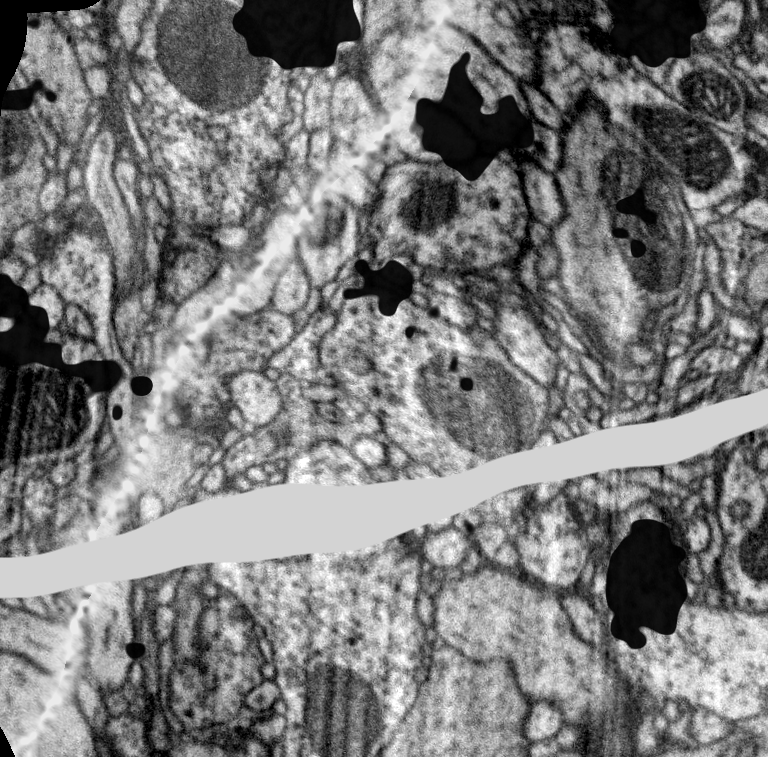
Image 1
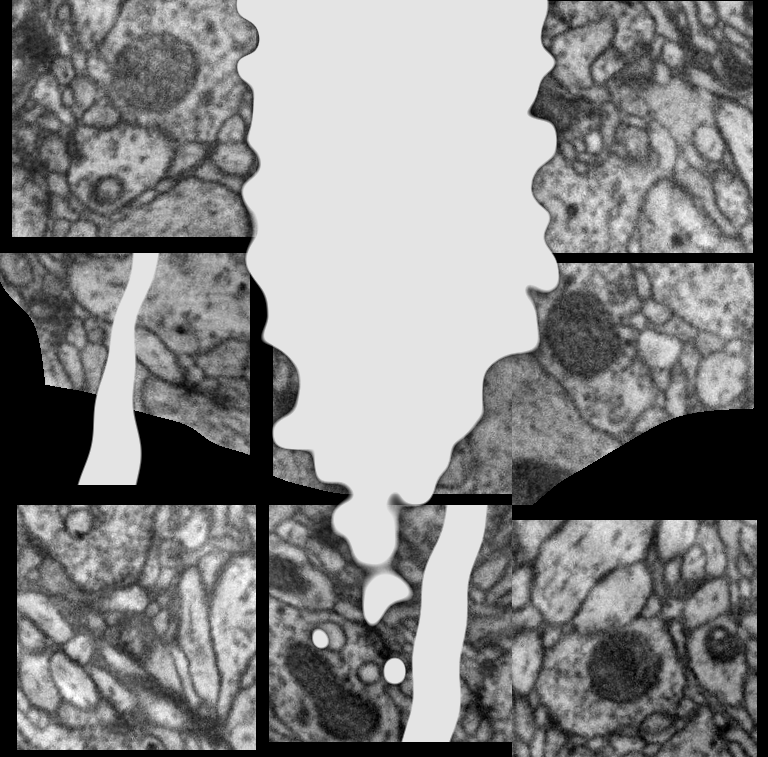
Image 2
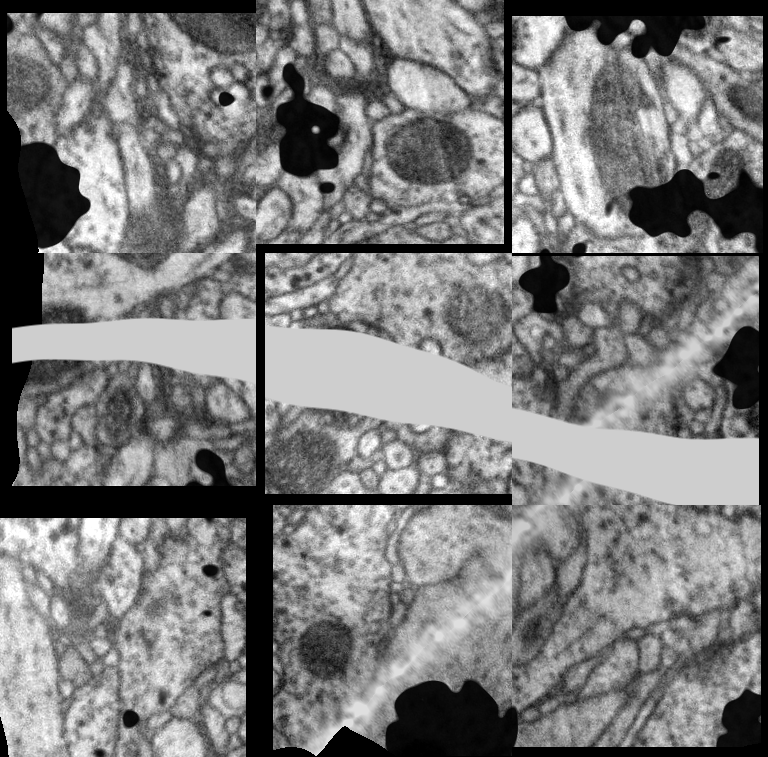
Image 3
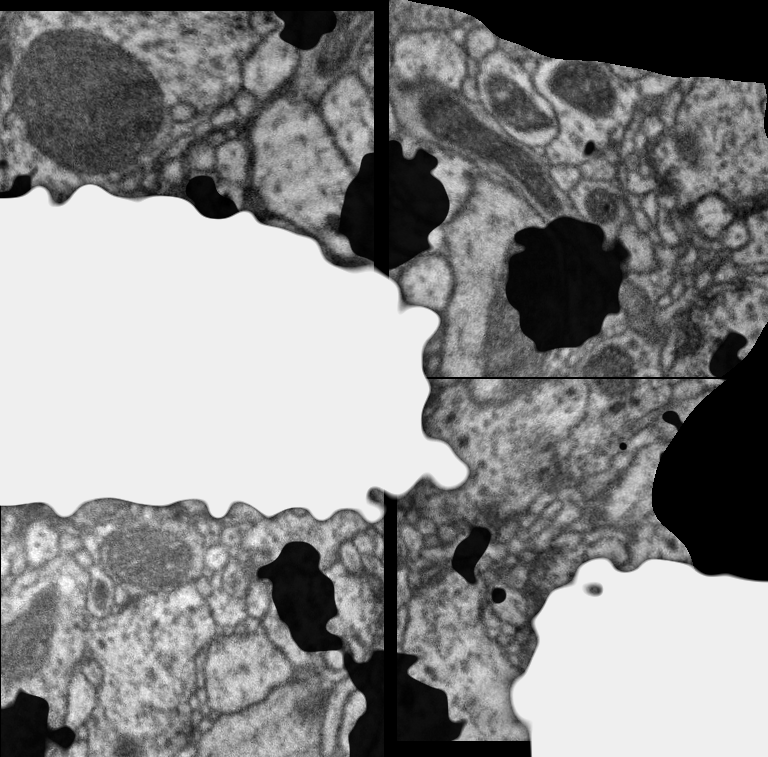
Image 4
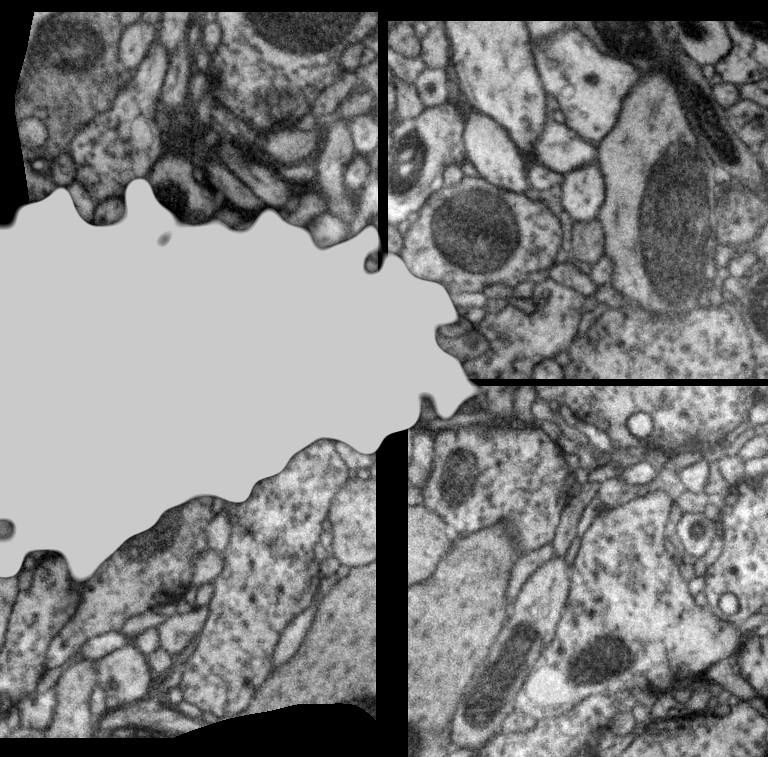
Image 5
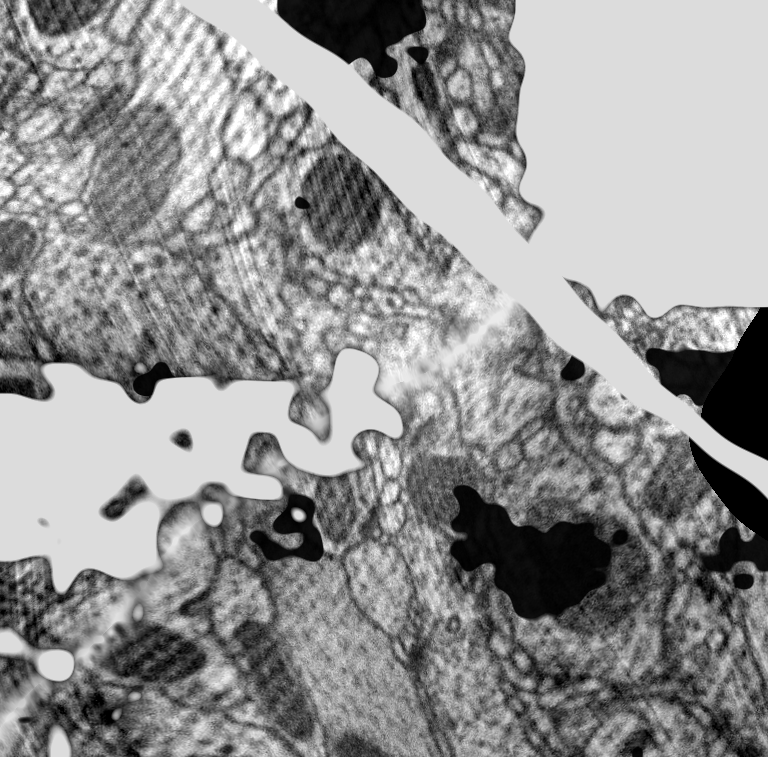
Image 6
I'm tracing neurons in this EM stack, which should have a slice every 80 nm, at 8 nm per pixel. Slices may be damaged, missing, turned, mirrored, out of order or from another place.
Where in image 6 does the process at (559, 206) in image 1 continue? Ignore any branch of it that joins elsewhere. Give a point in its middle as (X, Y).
(247, 127)

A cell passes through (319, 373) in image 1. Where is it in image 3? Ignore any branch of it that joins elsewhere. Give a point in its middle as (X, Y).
(285, 304)

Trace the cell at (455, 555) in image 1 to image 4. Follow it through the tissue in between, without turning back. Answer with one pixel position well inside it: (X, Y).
(227, 611)

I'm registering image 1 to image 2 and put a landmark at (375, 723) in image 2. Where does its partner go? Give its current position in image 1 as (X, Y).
(753, 566)

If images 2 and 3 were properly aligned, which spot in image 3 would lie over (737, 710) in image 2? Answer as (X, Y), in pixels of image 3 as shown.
(326, 216)

